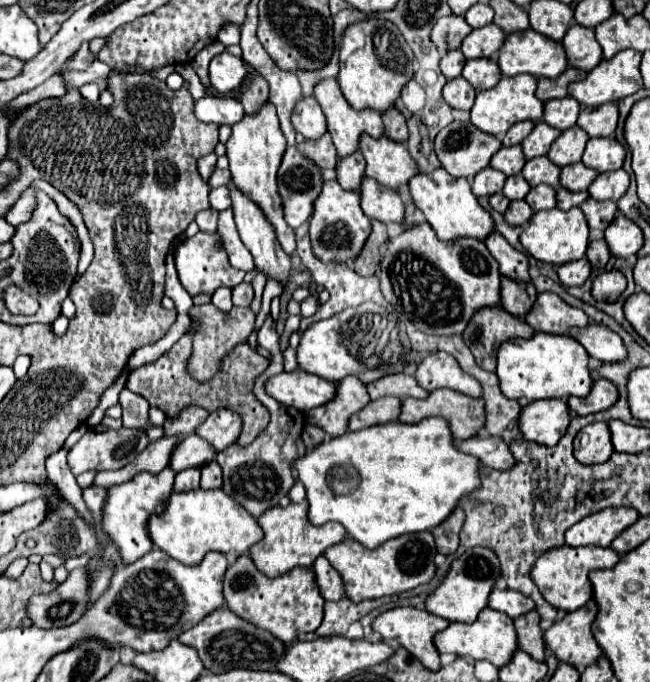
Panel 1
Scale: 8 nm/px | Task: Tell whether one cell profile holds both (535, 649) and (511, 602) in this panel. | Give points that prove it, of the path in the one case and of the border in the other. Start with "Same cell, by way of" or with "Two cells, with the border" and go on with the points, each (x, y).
Two cells, with the border (514, 620), (520, 618), (520, 615), (524, 615), (524, 613), (527, 613), (528, 611), (535, 609)

